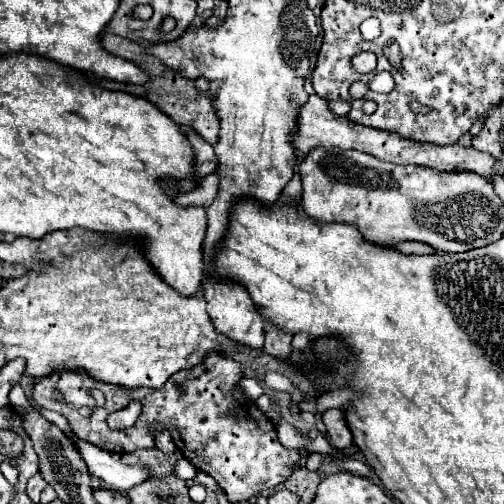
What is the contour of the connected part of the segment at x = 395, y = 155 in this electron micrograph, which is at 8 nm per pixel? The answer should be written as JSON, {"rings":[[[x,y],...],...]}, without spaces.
{"rings":[[[310,96],[308,102],[302,106],[300,116],[298,116],[298,132],[294,136],[296,150],[302,154],[308,154],[312,148],[318,146],[336,146],[342,150],[358,150],[372,154],[380,160],[394,162],[394,164],[418,164],[418,166],[428,166],[440,172],[452,172],[452,170],[472,170],[478,172],[480,176],[490,176],[494,158],[486,152],[480,152],[476,148],[464,148],[460,144],[452,146],[436,146],[436,144],[424,144],[424,142],[414,142],[402,138],[398,132],[388,132],[388,130],[374,130],[366,128],[362,124],[356,124],[348,118],[336,116],[328,110],[328,102],[320,96]]]}

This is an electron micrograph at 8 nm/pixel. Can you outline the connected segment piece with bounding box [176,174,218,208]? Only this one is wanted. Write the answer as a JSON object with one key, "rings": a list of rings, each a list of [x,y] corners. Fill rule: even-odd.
{"rings":[[[210,174],[210,176],[206,176],[206,178],[200,180],[200,184],[198,184],[196,190],[192,190],[188,194],[176,196],[176,202],[180,206],[200,206],[202,204],[206,208],[214,200],[216,190],[218,190],[218,176]]]}

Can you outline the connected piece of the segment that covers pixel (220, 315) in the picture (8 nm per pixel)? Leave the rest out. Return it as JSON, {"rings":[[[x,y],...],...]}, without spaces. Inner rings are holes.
{"rings":[[[206,278],[202,288],[204,288],[206,304],[208,304],[208,316],[216,332],[246,348],[260,350],[264,346],[264,318],[260,316],[260,312],[256,312],[256,306],[250,302],[248,292],[240,284],[220,282],[214,278]]]}

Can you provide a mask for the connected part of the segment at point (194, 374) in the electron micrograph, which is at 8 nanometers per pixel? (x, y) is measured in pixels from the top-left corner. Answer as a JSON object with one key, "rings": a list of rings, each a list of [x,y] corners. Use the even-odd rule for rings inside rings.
{"rings":[[[208,352],[206,360],[194,368],[172,374],[160,390],[124,388],[116,384],[104,384],[82,372],[60,370],[40,378],[34,384],[32,398],[38,406],[64,414],[78,438],[108,452],[124,454],[138,448],[154,448],[156,434],[166,430],[184,458],[190,460],[200,472],[210,474],[226,490],[230,502],[244,502],[284,484],[292,474],[294,464],[300,460],[300,452],[288,450],[278,442],[274,424],[246,394],[242,404],[242,390],[238,388],[242,374],[242,364],[238,364],[234,358]],[[56,390],[64,396],[64,402],[56,402]],[[92,390],[100,390],[104,394],[104,410],[96,410]],[[130,400],[140,400],[142,404],[142,412],[136,424],[126,428],[126,432],[112,430],[106,424],[108,414],[126,408]],[[82,406],[92,408],[94,414],[90,418],[82,418],[78,414],[78,408]]]}

